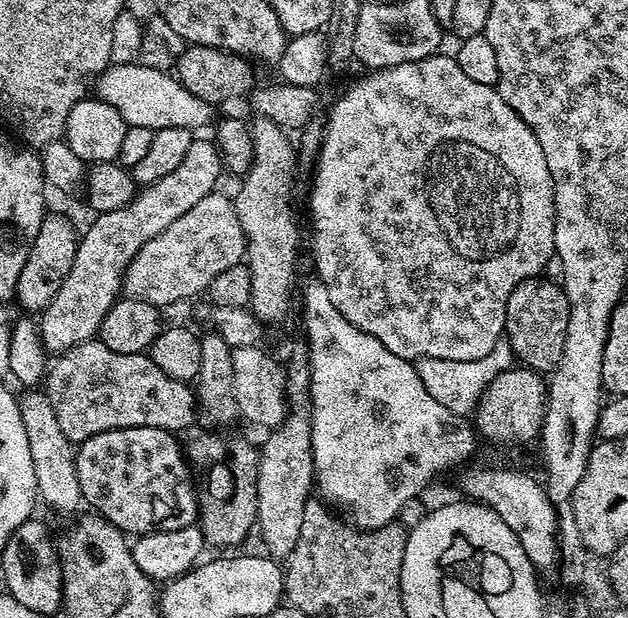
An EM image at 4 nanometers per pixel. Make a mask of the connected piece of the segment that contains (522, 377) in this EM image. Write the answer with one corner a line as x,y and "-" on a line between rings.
512,366
497,374
497,378
483,391
479,406
473,413
473,423
478,435
484,441
492,440
495,444
527,444
534,436
536,439
543,427
543,415
547,409
547,386
548,381
540,373
522,366

